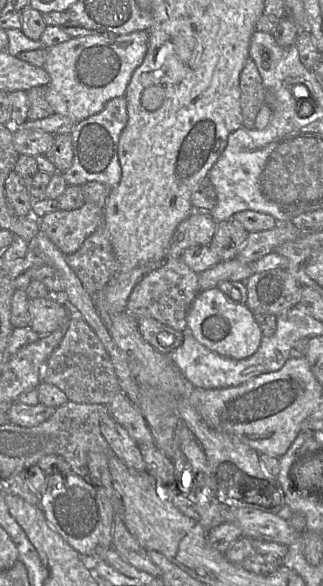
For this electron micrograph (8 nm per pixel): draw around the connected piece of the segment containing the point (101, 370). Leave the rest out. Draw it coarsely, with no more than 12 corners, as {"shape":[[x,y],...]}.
{"shape":[[71,308],[42,382],[75,403],[121,391],[110,356]]}

